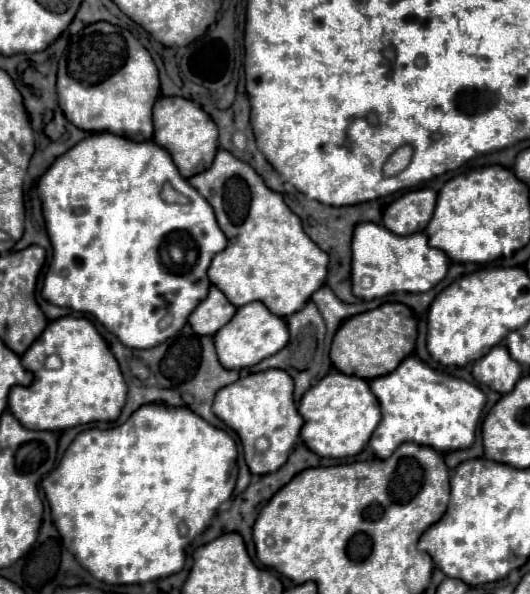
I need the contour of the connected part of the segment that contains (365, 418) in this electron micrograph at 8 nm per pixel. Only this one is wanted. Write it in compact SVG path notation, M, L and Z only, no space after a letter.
M329 372L315 386L311 386L299 402L299 414L305 424L301 438L311 452L323 458L351 458L357 456L371 438L371 432L381 420L379 400L369 388L369 382L343 372Z

